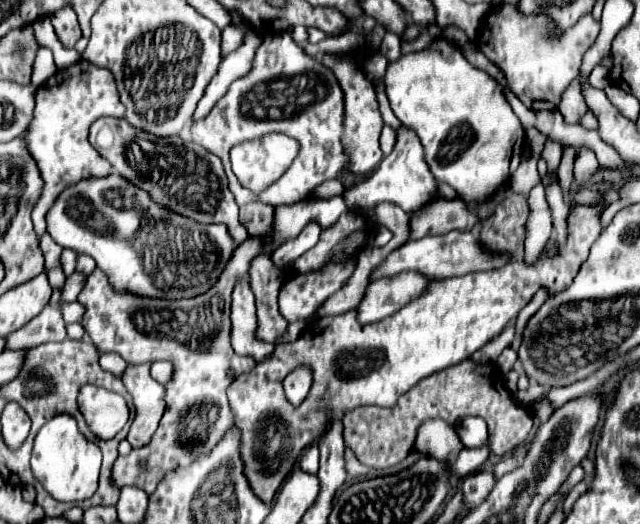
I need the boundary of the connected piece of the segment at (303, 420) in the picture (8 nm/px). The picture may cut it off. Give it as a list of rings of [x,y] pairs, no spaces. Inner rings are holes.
[[[608,182],[592,184],[592,192],[598,192],[602,202],[596,206],[574,204],[566,218],[566,244],[554,244],[550,250],[540,252],[534,264],[526,264],[524,260],[526,222],[530,216],[528,194],[510,192],[498,202],[492,216],[480,222],[480,246],[492,254],[508,254],[510,262],[502,268],[434,280],[422,296],[414,298],[390,318],[374,324],[358,324],[354,310],[342,316],[310,322],[294,344],[276,346],[268,360],[258,362],[252,372],[238,376],[228,388],[228,402],[236,426],[242,430],[240,452],[252,490],[270,504],[276,490],[290,474],[296,460],[294,456],[300,456],[304,446],[316,442],[322,428],[326,428],[332,418],[342,418],[346,410],[362,404],[394,406],[416,382],[448,366],[460,364],[502,334],[502,330],[512,324],[518,312],[532,300],[538,288],[546,288],[550,296],[566,290],[588,256],[590,246],[602,232],[600,218],[612,202],[612,188],[614,186]],[[310,360],[314,360],[314,384],[308,398],[300,406],[292,406],[284,396],[282,380],[294,368],[310,364]]]

